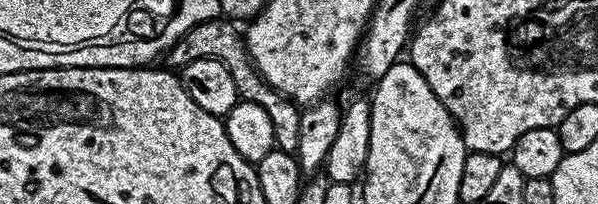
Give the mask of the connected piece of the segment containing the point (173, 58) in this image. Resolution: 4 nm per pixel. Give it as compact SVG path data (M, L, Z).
M216 19L206 21L197 27L190 29L181 39L177 39L165 54L166 68L171 71L182 71L189 63L204 57L219 61L233 75L233 83L237 83L237 91L241 101L257 103L257 107L262 107L269 115L269 120L273 123L273 135L275 144L286 153L297 151L297 139L301 135L301 119L299 118L301 109L290 97L282 97L269 82L263 80L255 70L255 64L251 61L251 56L247 54L246 40L234 29L226 20Z

